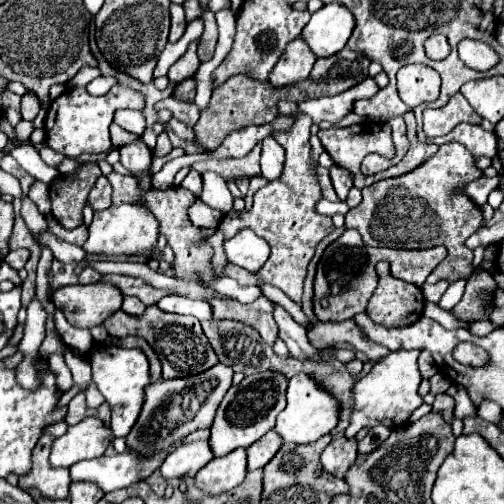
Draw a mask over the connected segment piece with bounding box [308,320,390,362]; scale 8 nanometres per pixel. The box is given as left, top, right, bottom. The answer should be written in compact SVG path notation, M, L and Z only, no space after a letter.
M344 320L344 322L312 322L312 328L308 330L310 342L318 348L324 350L328 346L336 346L342 342L352 344L356 350L364 352L368 356L368 360L378 362L380 358L384 358L390 350L370 342L368 338L364 338L364 334L358 330L358 326L354 324L354 320Z

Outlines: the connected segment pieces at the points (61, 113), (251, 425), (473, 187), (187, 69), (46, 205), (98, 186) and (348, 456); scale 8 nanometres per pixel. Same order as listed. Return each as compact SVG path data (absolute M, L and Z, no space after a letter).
M112 86L108 94L104 96L90 96L86 88L68 88L60 98L56 98L46 114L44 130L46 130L46 142L52 150L64 154L66 158L80 158L82 154L102 154L112 148L108 126L113 122L116 108L134 108L140 110L144 106L144 98L126 88L126 86Z
M258 372L258 374L246 376L240 384L232 386L226 392L216 412L216 418L210 430L212 434L210 434L208 444L214 456L220 458L224 454L230 454L236 448L248 448L256 440L260 440L268 430L272 430L276 416L286 406L286 396L284 396L286 386L288 386L288 380L276 372Z
M480 176L480 178L472 180L470 184L466 184L464 190L466 190L466 194L472 198L472 202L476 202L478 206L482 206L482 204L486 204L488 194L490 194L496 186L498 186L498 176L494 176L494 178Z
M192 42L186 50L186 54L174 62L174 66L168 70L168 78L172 84L180 84L184 78L194 76L194 72L198 70L198 56L196 56L196 46L198 42Z
M34 180L30 192L28 192L28 198L38 206L38 212L48 216L50 214L50 200L48 200L48 186L40 180Z
M100 176L96 180L88 198L90 198L90 204L94 210L104 210L104 208L112 206L112 186L108 184L106 176Z
M336 438L322 452L322 466L336 478L344 478L346 470L356 460L356 438Z

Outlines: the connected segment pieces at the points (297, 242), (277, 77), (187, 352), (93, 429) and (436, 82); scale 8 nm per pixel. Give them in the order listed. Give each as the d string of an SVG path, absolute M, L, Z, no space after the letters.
M300 114L296 116L296 122L288 132L276 134L276 142L286 150L282 176L268 182L264 188L260 188L254 194L254 206L250 210L242 210L242 212L230 210L218 226L226 238L232 238L244 228L250 228L270 244L270 258L258 272L244 270L228 262L222 270L224 276L238 280L242 286L272 284L282 292L286 292L296 304L302 304L304 278L308 272L308 264L314 258L316 246L322 242L322 238L326 238L334 230L332 218L316 212L316 202L322 198L322 190L316 178L316 162L312 160L310 126L312 126L312 120L308 120L306 114Z
M296 38L286 46L282 58L274 66L270 74L270 84L276 88L282 88L282 86L292 86L294 82L306 80L314 62L316 62L316 56L312 56L306 42L302 38Z
M158 304L148 306L144 314L132 316L122 310L114 312L108 320L104 320L104 328L108 330L110 336L114 338L124 338L124 336L142 336L158 354L162 362L162 378L176 378L176 376L192 376L200 374L208 368L212 368L218 362L218 356L214 354L208 338L202 332L200 320L194 316L180 316L180 314L170 314L170 312L160 312Z
M84 418L76 426L68 426L68 432L54 440L50 452L50 466L70 468L72 464L98 458L112 442L112 430L102 424L100 418Z
M406 64L398 72L398 94L410 108L432 102L440 94L440 76L426 64Z

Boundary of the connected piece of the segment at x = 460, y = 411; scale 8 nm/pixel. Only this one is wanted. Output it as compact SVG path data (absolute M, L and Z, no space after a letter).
M452 384L452 386L448 388L448 394L452 394L454 400L456 400L454 414L456 414L460 420L464 420L466 416L476 416L478 408L476 408L476 404L470 400L470 396L468 396L468 392L466 392L464 386L460 386L460 384Z

